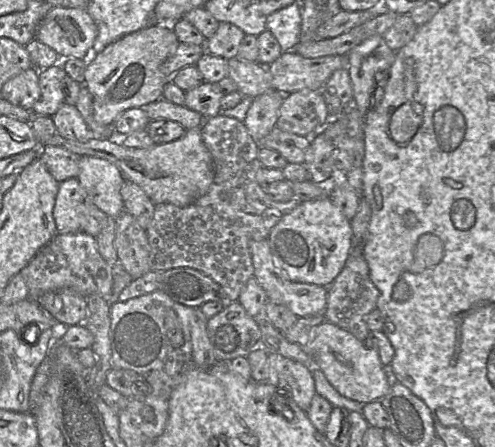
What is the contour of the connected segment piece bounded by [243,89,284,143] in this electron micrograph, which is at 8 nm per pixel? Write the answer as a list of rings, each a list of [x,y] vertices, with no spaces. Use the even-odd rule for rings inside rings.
[[[275,89],[253,99],[243,122],[257,143],[276,126],[283,100],[284,94]]]

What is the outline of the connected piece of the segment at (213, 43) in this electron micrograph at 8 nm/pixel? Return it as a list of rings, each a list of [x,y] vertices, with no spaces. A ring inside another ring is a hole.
[[[219,22],[214,35],[205,39],[206,52],[226,60],[236,57],[244,36],[244,32],[234,24]]]

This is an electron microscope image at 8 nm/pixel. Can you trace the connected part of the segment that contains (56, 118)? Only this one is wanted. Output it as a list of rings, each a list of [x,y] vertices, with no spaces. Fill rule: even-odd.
[[[64,102],[52,116],[52,119],[57,133],[63,137],[78,141],[87,141],[94,138],[94,134],[75,105]]]

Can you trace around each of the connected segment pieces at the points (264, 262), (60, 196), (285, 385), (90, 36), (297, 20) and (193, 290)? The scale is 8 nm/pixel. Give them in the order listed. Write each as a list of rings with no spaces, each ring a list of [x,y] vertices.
[[[267,239],[251,241],[250,251],[254,277],[265,290],[268,301],[288,307],[299,318],[324,313],[328,300],[328,287],[290,280],[287,273],[277,265]]]
[[[77,178],[59,183],[53,208],[57,233],[67,234],[81,231],[83,217],[93,202]]]
[[[269,353],[268,377],[266,382],[261,383],[268,383],[276,386],[279,390],[284,390],[293,398],[301,410],[307,412],[310,408],[311,401],[316,394],[312,367],[312,365],[294,361],[278,353]]]
[[[54,7],[41,21],[36,39],[52,48],[58,56],[83,59],[93,47],[97,32],[97,26],[87,9]]]
[[[292,3],[267,17],[266,29],[279,42],[283,52],[293,51],[300,42],[301,35],[301,4]]]
[[[180,267],[161,272],[159,289],[173,301],[200,308],[208,301],[229,303],[222,287],[199,270]]]

